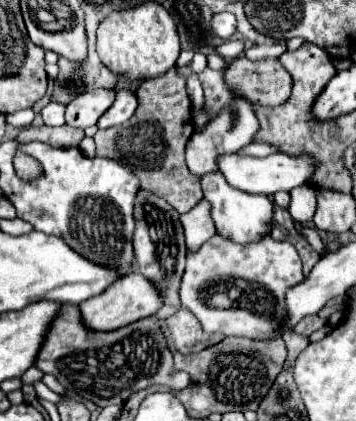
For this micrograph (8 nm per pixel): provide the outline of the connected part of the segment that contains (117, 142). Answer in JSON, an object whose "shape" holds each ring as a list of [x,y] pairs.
{"shape":[[[172,68],[164,76],[144,80],[136,94],[138,108],[128,122],[96,132],[96,154],[126,164],[126,168],[140,178],[140,186],[144,190],[154,192],[156,196],[170,202],[180,214],[184,214],[202,198],[200,178],[190,176],[184,162],[184,148],[194,132],[186,80]]]}

